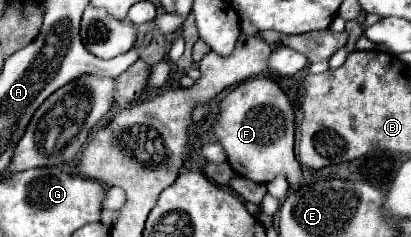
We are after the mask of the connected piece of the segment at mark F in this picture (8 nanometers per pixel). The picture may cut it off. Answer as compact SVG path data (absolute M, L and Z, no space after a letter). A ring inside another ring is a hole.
M256 77L256 79L248 79L240 85L236 85L224 97L222 111L218 113L218 119L214 121L214 135L226 149L228 163L234 169L234 173L238 173L254 183L270 183L278 175L284 175L288 185L296 187L302 177L302 169L294 157L294 119L296 119L296 115L294 115L290 97L280 89L280 85L268 77Z

